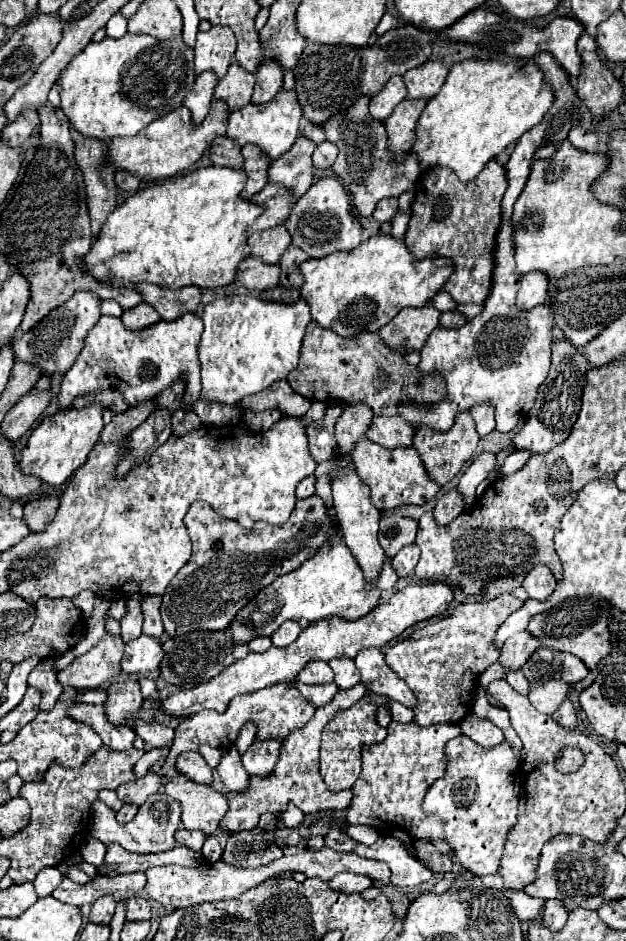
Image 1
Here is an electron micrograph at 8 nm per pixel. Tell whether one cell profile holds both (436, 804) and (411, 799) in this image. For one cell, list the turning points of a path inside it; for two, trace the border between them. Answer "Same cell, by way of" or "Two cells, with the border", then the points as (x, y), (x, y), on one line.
Two cells, with the border (447, 766), (445, 775), (429, 788), (422, 807), (428, 813), (438, 815), (441, 820), (444, 820), (444, 831), (448, 842)

